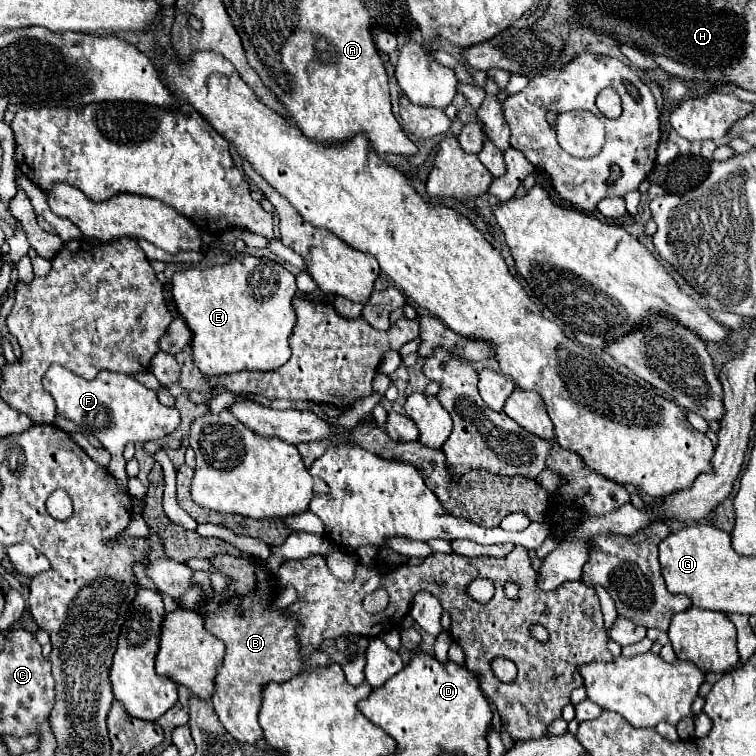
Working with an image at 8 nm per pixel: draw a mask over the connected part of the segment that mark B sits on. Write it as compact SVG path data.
M216 555L210 561L224 575L234 579L232 587L224 595L214 595L208 583L208 575L202 571L194 573L194 581L202 583L206 591L206 601L202 603L198 613L204 617L206 629L212 631L226 645L224 665L216 675L216 691L212 695L212 705L216 709L220 723L236 741L258 745L262 739L258 711L262 703L264 683L288 681L310 667L328 665L330 657L318 649L304 663L300 661L292 619L286 619L280 611L264 611L268 603L274 599L276 581L274 577L266 575L264 565L260 561L244 561L232 555Z

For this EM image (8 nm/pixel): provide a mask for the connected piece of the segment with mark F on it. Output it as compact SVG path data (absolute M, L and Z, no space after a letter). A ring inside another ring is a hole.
M52 365L46 371L42 385L54 397L58 413L90 429L110 451L111 461L107 471L115 478L120 490L126 493L129 477L125 470L126 461L122 457L124 445L138 441L158 441L180 425L180 413L176 407L164 407L152 389L146 389L140 381L128 375L100 371L96 379L86 381L62 365Z

